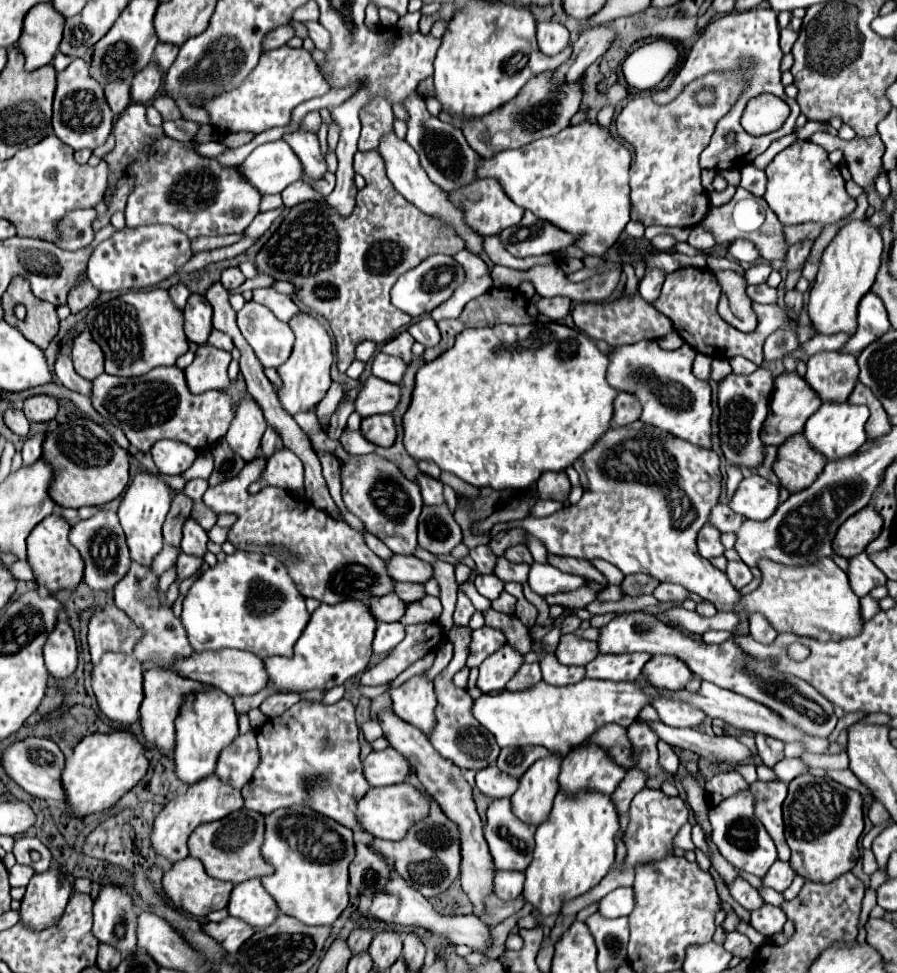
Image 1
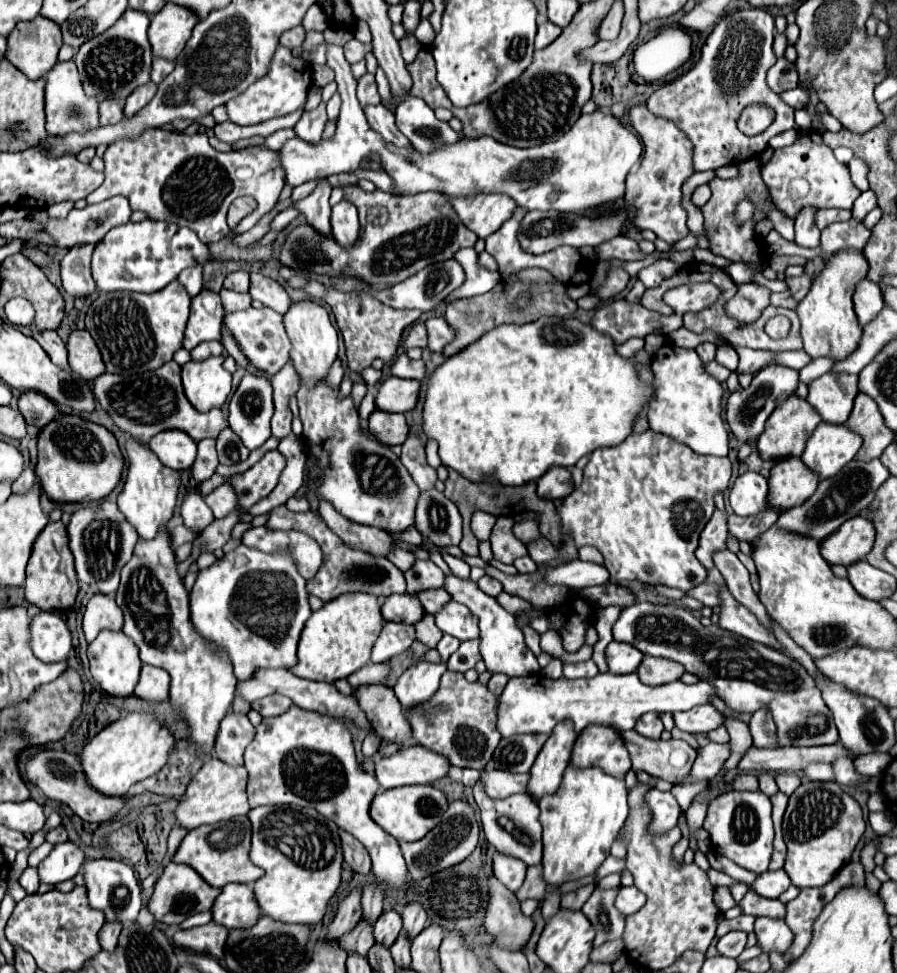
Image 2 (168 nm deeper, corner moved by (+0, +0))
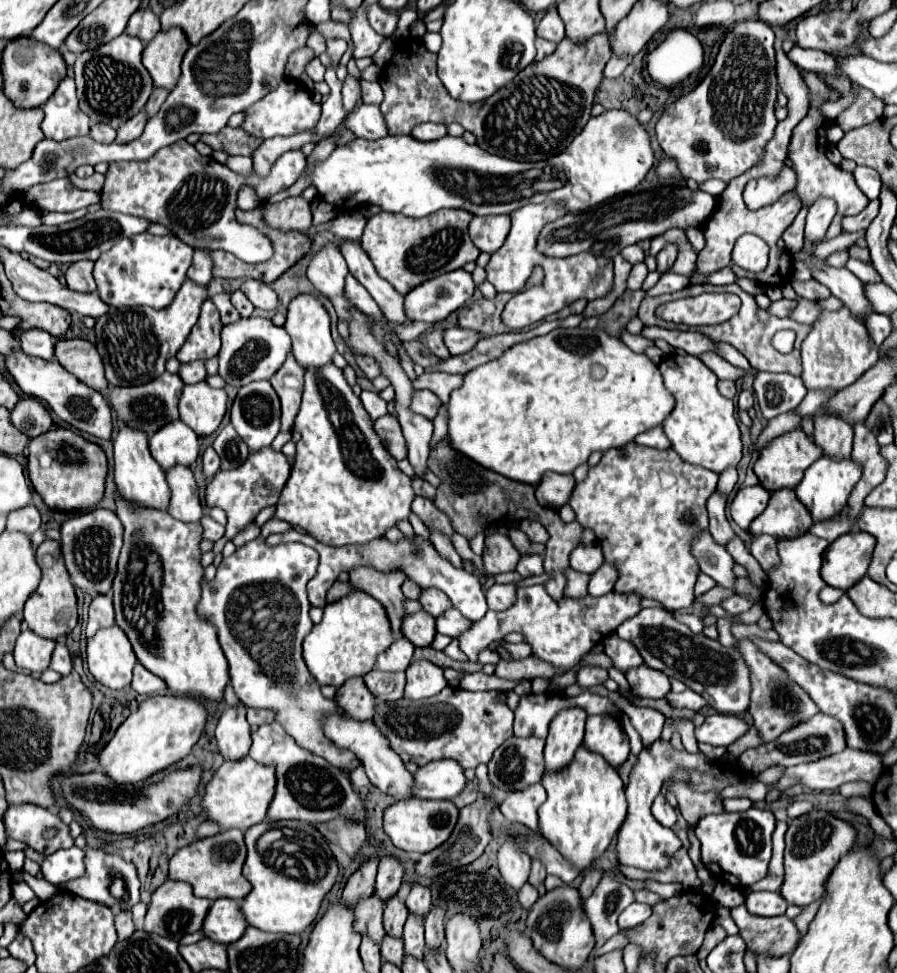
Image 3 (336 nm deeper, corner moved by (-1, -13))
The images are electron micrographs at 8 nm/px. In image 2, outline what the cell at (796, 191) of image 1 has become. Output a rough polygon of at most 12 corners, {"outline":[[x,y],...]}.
{"outline":[[800,131],[762,179],[792,219],[804,205],[852,209],[860,195],[822,135]]}

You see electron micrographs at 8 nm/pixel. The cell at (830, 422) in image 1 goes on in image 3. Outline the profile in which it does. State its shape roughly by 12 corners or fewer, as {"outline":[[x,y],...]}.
{"outline":[[823,456],[795,488],[813,522],[845,510],[861,468]]}

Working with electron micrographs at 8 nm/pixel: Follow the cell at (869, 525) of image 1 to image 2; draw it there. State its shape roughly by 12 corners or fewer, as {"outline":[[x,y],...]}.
{"outline":[[856,515],[820,543],[830,565],[852,565],[874,545],[872,519]]}

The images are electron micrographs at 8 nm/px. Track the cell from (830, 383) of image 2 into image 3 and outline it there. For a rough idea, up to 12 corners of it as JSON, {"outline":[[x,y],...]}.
{"outline":[[825,414],[815,420],[813,442],[825,456],[851,456],[853,426]]}

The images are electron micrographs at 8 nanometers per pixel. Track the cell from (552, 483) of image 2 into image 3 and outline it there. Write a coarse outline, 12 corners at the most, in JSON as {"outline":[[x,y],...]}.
{"outline":[[547,472],[535,494],[541,506],[569,502],[575,478]]}

